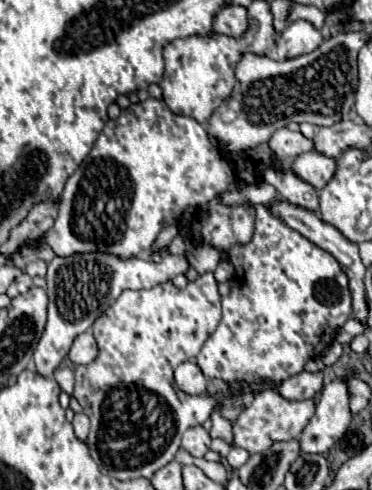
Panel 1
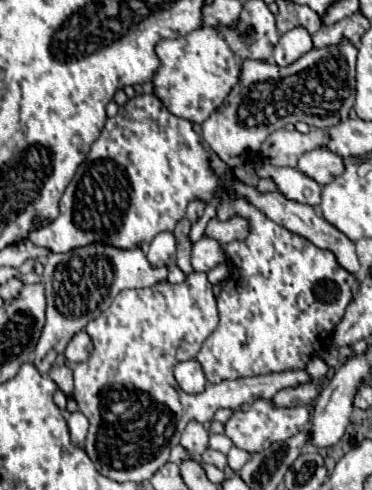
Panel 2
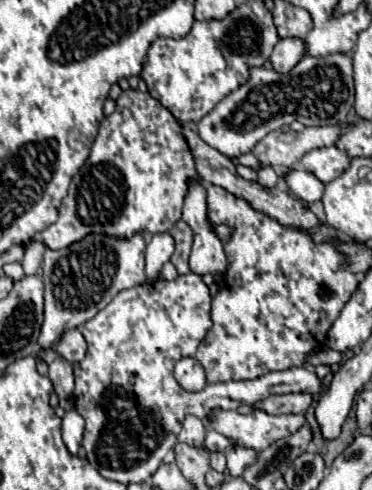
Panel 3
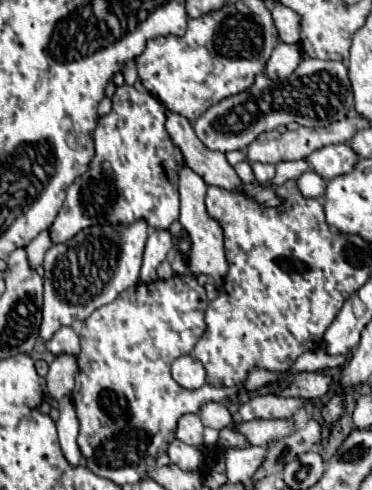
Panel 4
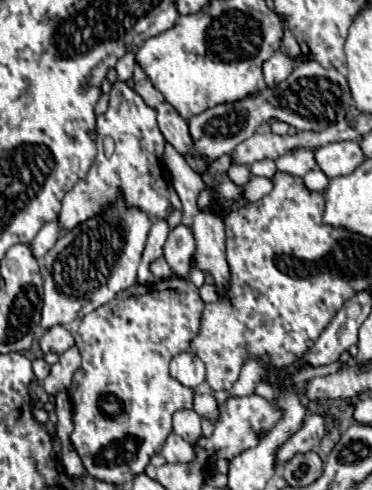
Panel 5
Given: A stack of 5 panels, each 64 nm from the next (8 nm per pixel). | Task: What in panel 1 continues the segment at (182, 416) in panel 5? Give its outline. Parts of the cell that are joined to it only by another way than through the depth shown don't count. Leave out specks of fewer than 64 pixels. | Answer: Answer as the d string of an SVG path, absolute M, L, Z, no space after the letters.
M192 426L182 436L182 448L192 456L202 458L210 450L210 434L202 426Z

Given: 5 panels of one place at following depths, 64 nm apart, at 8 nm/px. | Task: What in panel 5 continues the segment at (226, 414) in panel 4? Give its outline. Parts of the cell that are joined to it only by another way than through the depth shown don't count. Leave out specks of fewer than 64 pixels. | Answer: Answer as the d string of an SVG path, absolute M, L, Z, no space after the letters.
M194 392L194 410L200 416L206 416L208 420L216 420L218 416L218 402L214 400L212 394L202 394L202 392Z

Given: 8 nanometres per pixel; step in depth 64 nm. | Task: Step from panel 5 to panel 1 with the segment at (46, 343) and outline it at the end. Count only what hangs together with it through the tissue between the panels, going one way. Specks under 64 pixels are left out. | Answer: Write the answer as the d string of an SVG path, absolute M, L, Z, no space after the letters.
M84 332L80 336L76 336L72 348L70 348L70 354L68 358L78 366L78 364L90 364L94 358L96 358L96 340L90 332Z

